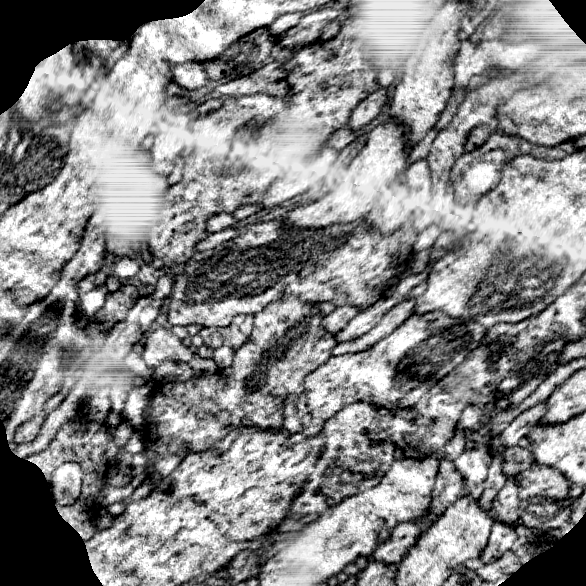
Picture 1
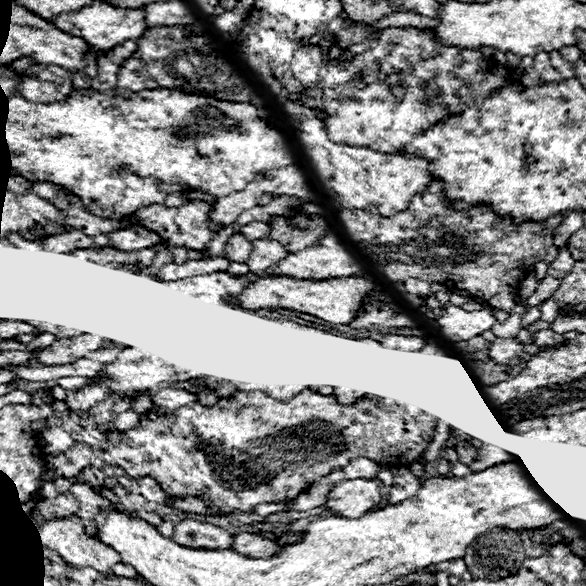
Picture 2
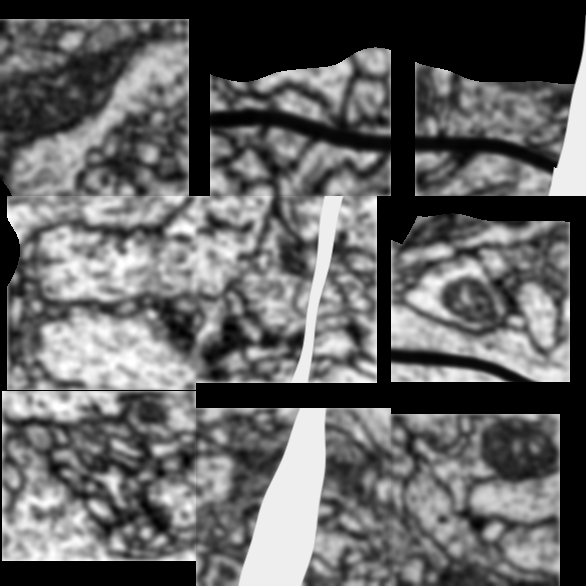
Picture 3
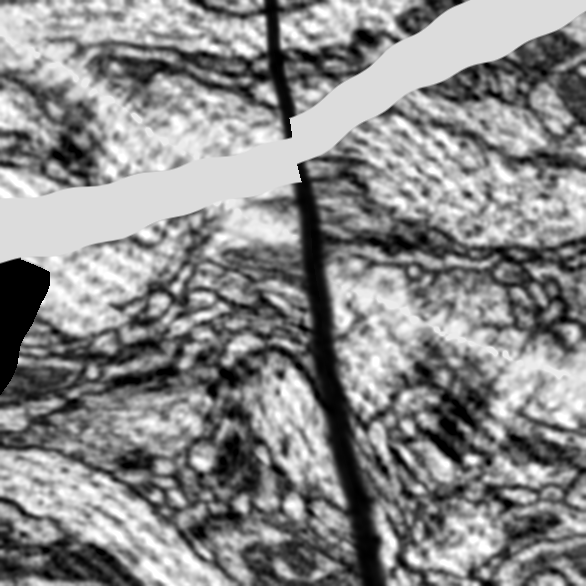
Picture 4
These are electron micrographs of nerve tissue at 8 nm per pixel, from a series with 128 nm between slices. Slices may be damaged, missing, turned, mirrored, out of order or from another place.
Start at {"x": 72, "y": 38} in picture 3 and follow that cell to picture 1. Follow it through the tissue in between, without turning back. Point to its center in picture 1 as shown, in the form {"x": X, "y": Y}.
{"x": 417, "y": 177}

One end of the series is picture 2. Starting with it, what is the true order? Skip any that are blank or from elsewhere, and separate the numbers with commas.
2, 1, 4, 3

